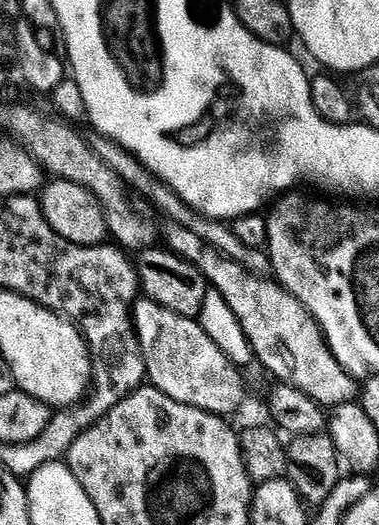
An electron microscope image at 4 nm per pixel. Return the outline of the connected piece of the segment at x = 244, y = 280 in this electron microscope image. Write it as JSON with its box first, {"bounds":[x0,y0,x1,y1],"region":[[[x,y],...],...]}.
{"bounds":[167,225,359,408],"region":[[[172,225],[167,236],[168,249],[203,272],[210,287],[223,296],[239,320],[244,341],[253,354],[282,383],[307,392],[322,408],[343,406],[358,397],[359,382],[335,360],[325,333],[313,319],[313,313],[290,290],[272,277],[252,274],[217,249],[211,248],[199,236],[179,225]]]}

